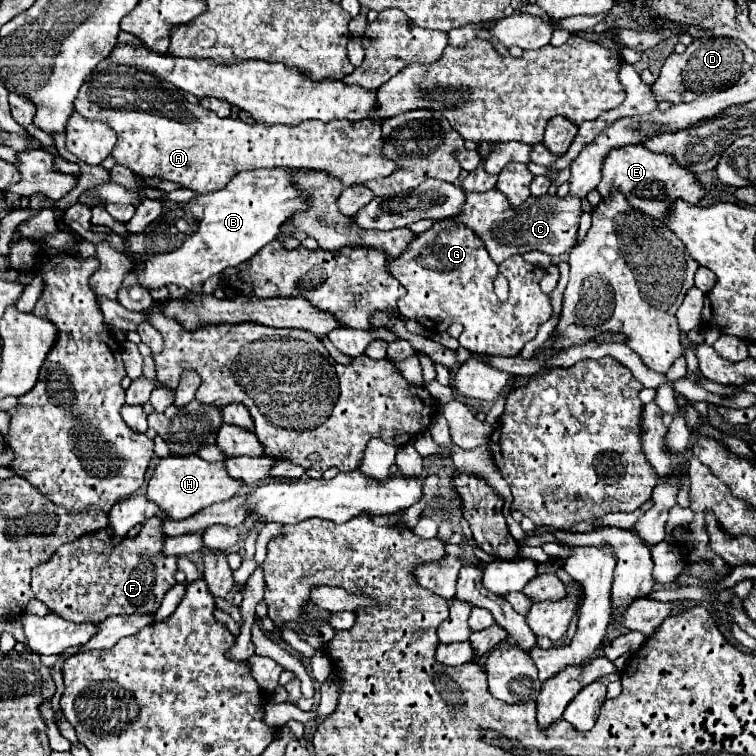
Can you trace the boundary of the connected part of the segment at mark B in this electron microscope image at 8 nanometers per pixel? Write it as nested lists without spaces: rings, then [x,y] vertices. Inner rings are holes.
[[[250,170],[234,176],[222,190],[200,194],[190,202],[176,204],[166,200],[166,212],[150,222],[144,232],[126,232],[108,236],[91,230],[91,208],[86,204],[74,204],[64,212],[64,224],[78,232],[82,238],[90,238],[94,244],[108,242],[112,248],[124,252],[134,268],[130,274],[138,276],[138,284],[146,290],[162,286],[180,286],[192,290],[196,284],[204,284],[210,276],[222,274],[226,268],[250,260],[262,246],[272,242],[284,220],[294,212],[306,210],[308,204],[298,196],[292,186],[290,170]],[[138,252],[138,260],[136,254]]]

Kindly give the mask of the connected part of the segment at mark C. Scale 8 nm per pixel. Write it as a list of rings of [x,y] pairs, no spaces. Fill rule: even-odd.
[[[498,190],[488,192],[466,192],[466,202],[462,204],[460,214],[452,216],[452,222],[464,224],[474,230],[474,234],[484,242],[490,258],[494,262],[502,262],[508,256],[524,254],[528,250],[540,250],[550,256],[562,256],[576,244],[576,232],[580,222],[580,200],[572,196],[558,198],[544,194],[540,198],[530,196],[518,208],[510,208],[506,204],[506,196]]]

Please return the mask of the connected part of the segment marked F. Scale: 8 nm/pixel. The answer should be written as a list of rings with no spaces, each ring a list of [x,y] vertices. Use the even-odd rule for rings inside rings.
[[[154,516],[150,520],[144,522],[140,536],[136,538],[146,538],[146,536],[158,536],[154,540],[154,548],[152,542],[138,542],[138,540],[122,540],[122,544],[118,544],[118,548],[110,548],[110,544],[106,544],[106,536],[110,536],[110,532],[102,530],[102,532],[92,532],[90,536],[82,536],[82,540],[70,542],[60,546],[50,560],[46,560],[44,564],[38,564],[32,570],[32,590],[36,600],[44,602],[54,614],[82,624],[82,622],[102,622],[108,616],[114,614],[152,614],[158,610],[164,594],[176,584],[174,574],[176,574],[176,558],[174,556],[162,556],[160,550],[162,546],[158,546],[158,542],[164,540],[162,530],[158,520],[162,520],[162,516]]]

